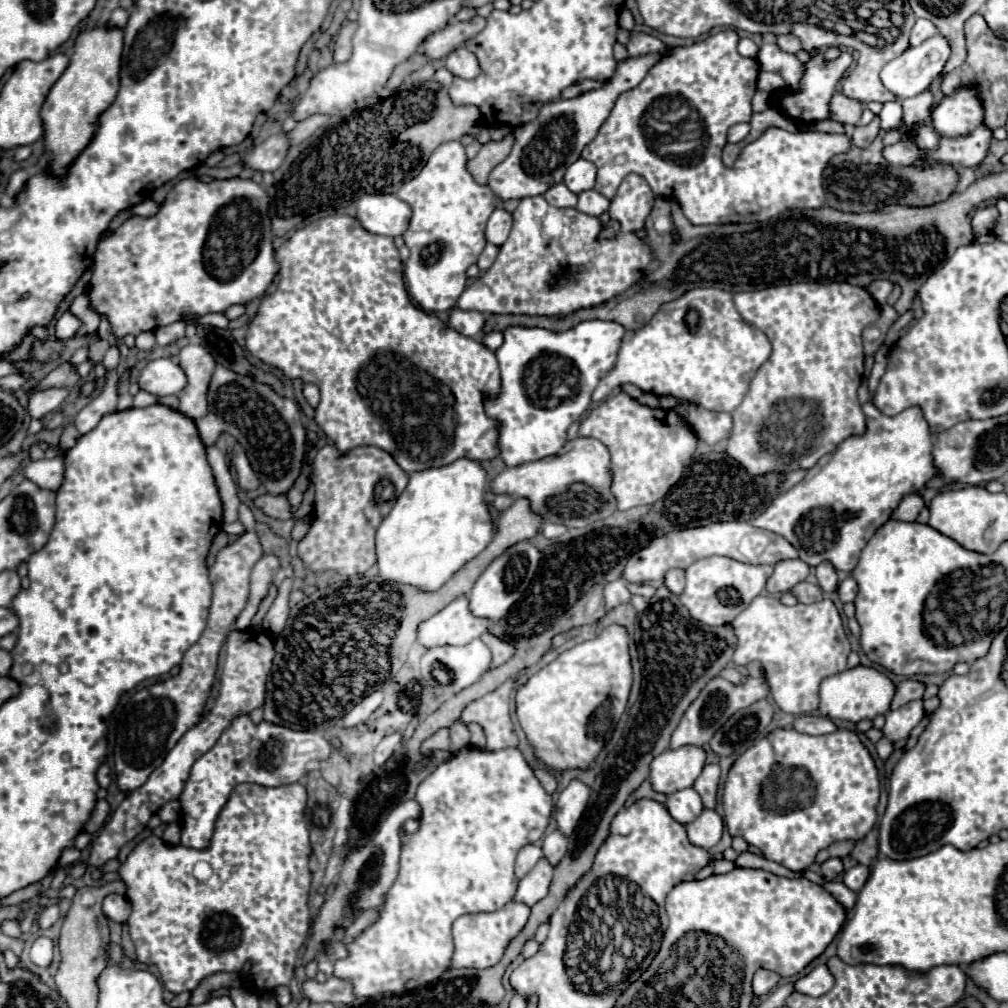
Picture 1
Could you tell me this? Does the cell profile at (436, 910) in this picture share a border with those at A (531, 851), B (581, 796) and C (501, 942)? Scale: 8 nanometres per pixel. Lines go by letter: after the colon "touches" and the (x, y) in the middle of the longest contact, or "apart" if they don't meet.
A: touches (516, 856)
B: touches (553, 808)
C: touches (463, 915)

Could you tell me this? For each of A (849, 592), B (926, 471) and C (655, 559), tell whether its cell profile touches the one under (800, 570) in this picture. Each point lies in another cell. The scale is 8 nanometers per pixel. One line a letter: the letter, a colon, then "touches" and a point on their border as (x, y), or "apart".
A: apart
B: touches (805, 563)
C: touches (785, 559)

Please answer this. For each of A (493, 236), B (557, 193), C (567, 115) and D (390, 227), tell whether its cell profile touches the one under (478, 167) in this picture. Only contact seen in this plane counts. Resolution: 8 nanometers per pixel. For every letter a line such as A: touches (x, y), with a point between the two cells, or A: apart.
A: apart
B: apart
C: touches (502, 160)
D: apart

